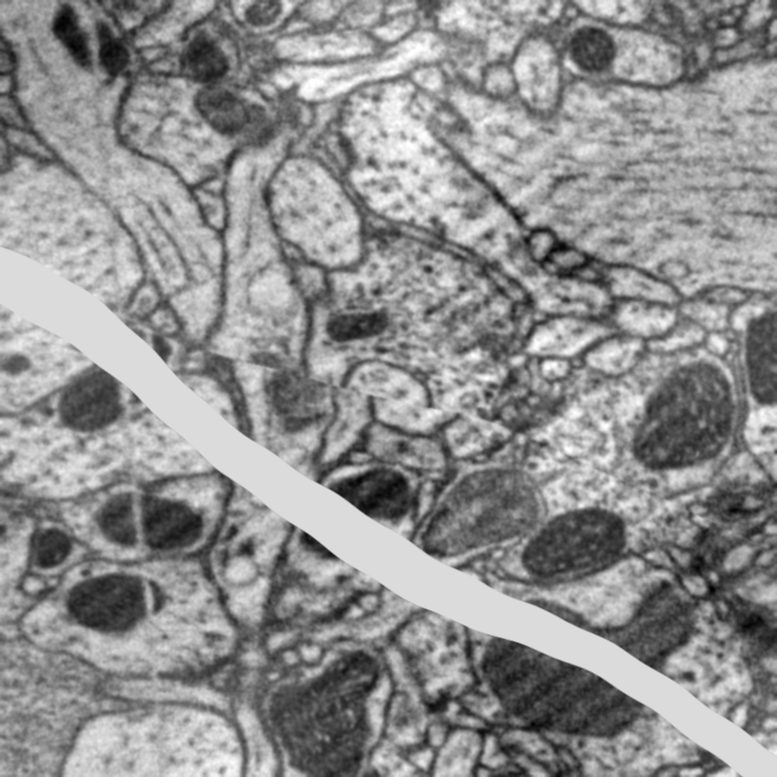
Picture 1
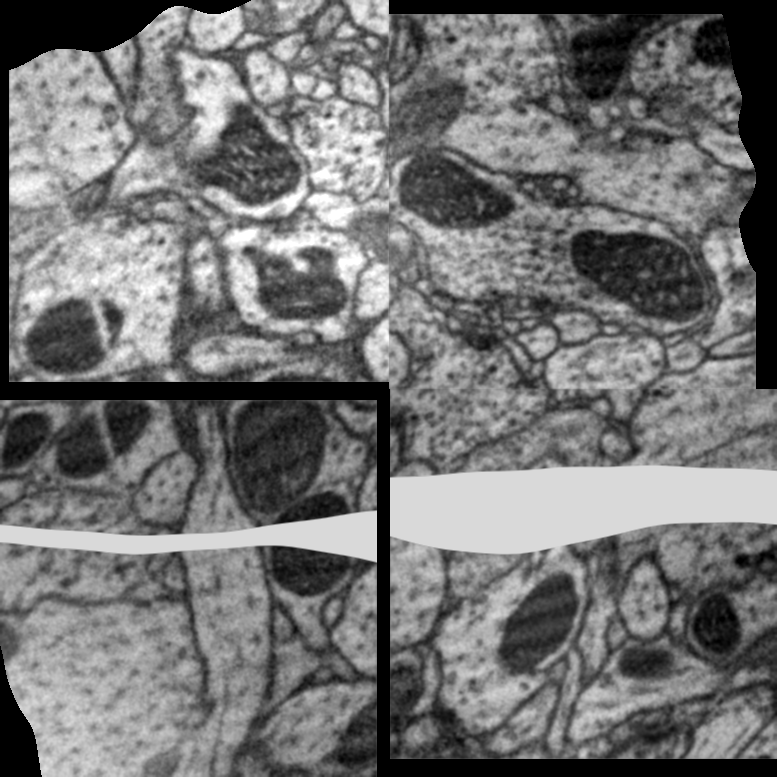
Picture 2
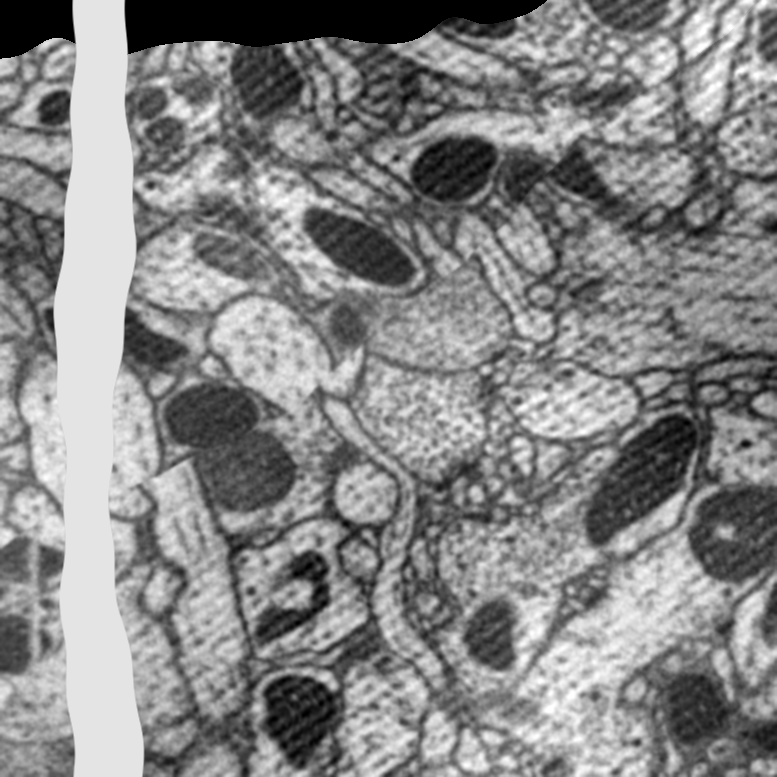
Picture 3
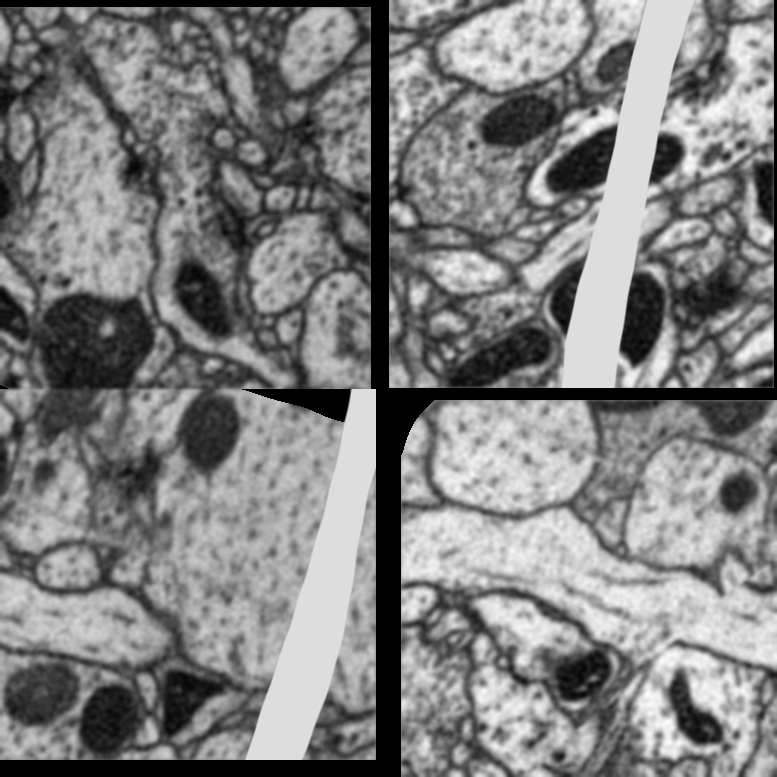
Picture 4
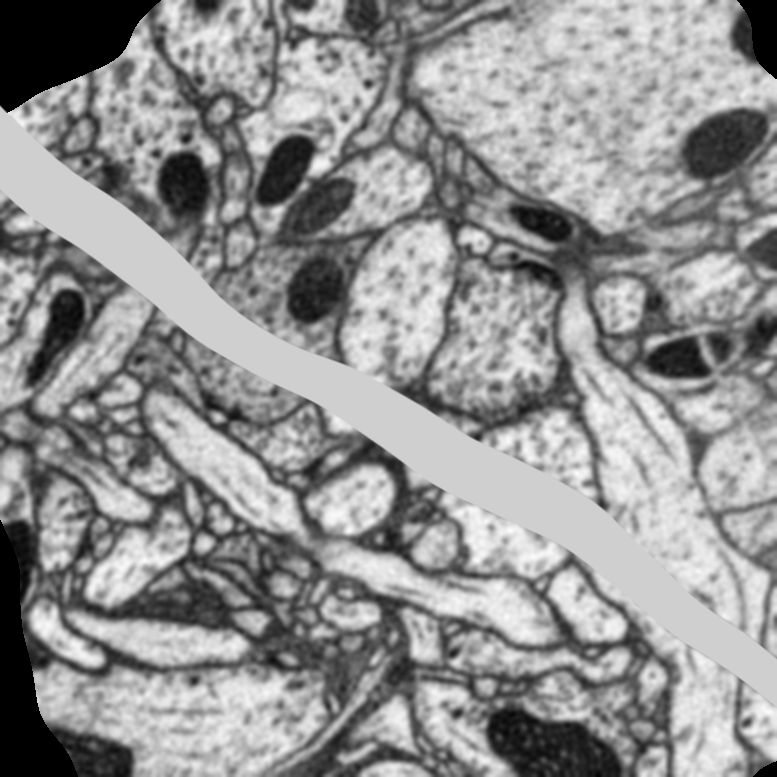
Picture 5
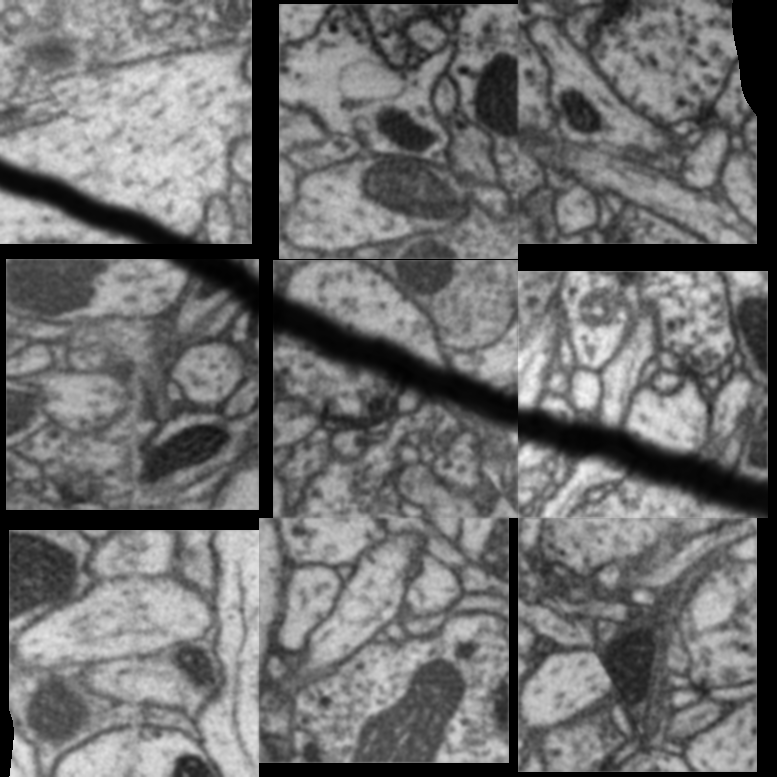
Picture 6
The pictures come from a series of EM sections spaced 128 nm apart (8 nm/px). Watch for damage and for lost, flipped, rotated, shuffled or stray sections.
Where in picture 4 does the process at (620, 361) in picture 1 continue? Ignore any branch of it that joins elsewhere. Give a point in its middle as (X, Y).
(246, 199)

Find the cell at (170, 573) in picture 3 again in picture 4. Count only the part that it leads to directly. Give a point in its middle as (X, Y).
(732, 578)

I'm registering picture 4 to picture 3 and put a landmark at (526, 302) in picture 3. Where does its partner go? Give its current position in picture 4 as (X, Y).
(432, 246)

